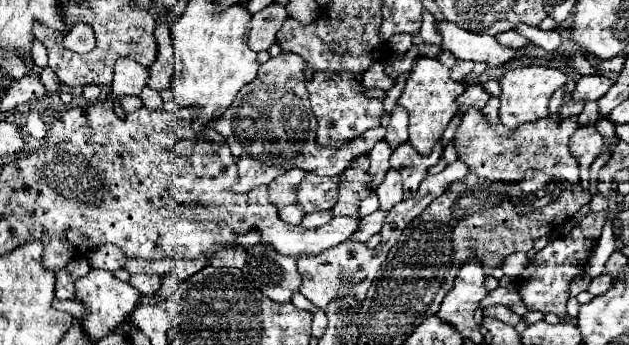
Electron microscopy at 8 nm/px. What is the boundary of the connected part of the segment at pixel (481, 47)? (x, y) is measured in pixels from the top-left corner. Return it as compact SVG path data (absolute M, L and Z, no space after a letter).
M435 21L435 23L443 39L441 49L451 51L459 59L469 59L475 63L487 61L491 65L499 65L517 55L517 49L507 49L495 43L491 35L475 35L475 33L457 29L455 23L447 23L447 21Z

